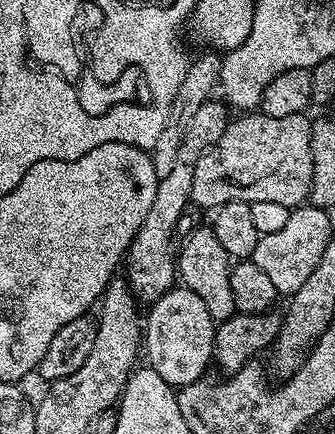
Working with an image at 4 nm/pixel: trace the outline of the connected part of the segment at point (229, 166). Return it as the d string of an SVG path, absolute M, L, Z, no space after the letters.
M261 114L239 116L242 116L239 120L231 119L220 139L196 162L191 201L207 210L228 202L248 205L280 202L280 206L291 210L305 205L312 186L311 117L306 114L292 114L288 118L268 118Z

